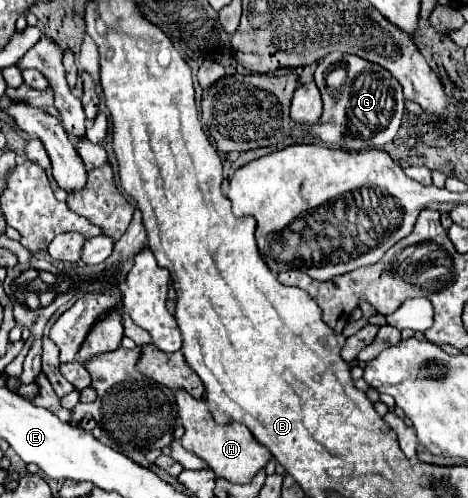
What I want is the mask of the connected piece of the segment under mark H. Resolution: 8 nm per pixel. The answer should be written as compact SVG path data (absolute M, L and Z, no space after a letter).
M174 390L174 396L178 404L178 418L184 426L182 446L202 458L214 470L216 476L222 476L230 482L250 482L252 476L272 458L272 454L254 440L254 436L244 424L218 424L208 410L204 398L198 400L186 390Z

